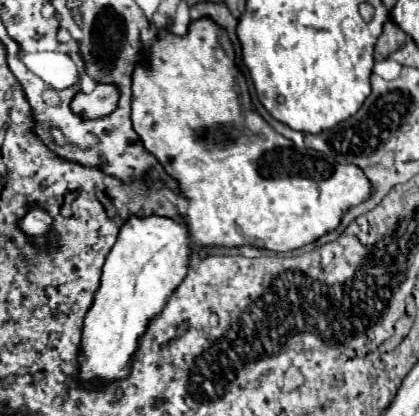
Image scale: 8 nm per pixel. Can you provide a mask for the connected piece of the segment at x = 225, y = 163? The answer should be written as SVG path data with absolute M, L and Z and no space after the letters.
M212 18L190 22L184 36L176 36L170 30L156 34L152 54L132 72L132 122L146 150L156 154L164 170L180 182L180 190L188 198L190 224L176 224L160 216L132 216L120 228L118 240L106 258L94 304L84 320L80 380L86 388L94 388L90 382L94 378L118 380L128 376L136 340L144 334L148 322L160 314L172 290L184 280L192 244L248 244L272 252L290 252L336 230L342 214L350 206L364 202L372 192L360 168L330 162L326 156L316 154L316 150L296 148L288 138L268 126L250 100L246 78L236 64L236 52L226 30Z

